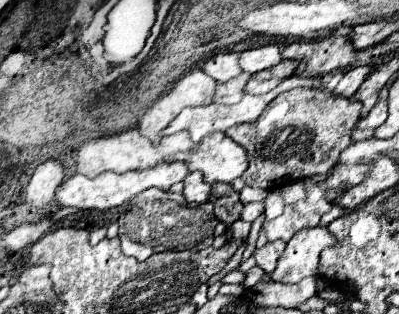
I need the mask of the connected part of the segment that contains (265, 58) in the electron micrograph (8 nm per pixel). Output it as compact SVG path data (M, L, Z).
M267 44L261 48L245 50L239 56L239 68L247 74L267 70L267 68L281 62L281 50L283 50L283 44Z

